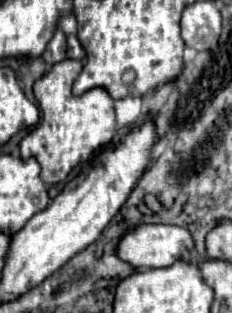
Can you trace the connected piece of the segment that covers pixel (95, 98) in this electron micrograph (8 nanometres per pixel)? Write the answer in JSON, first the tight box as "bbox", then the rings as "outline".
{"bbox":[20,58,116,184],"outline":[[[66,58],[52,66],[36,84],[34,96],[42,110],[42,122],[22,138],[20,156],[36,158],[42,166],[40,178],[46,184],[62,182],[70,170],[82,162],[86,162],[96,150],[108,144],[116,134],[116,116],[114,116],[114,100],[104,88],[92,88],[80,96],[72,94],[72,82],[80,74],[82,62]]]}

